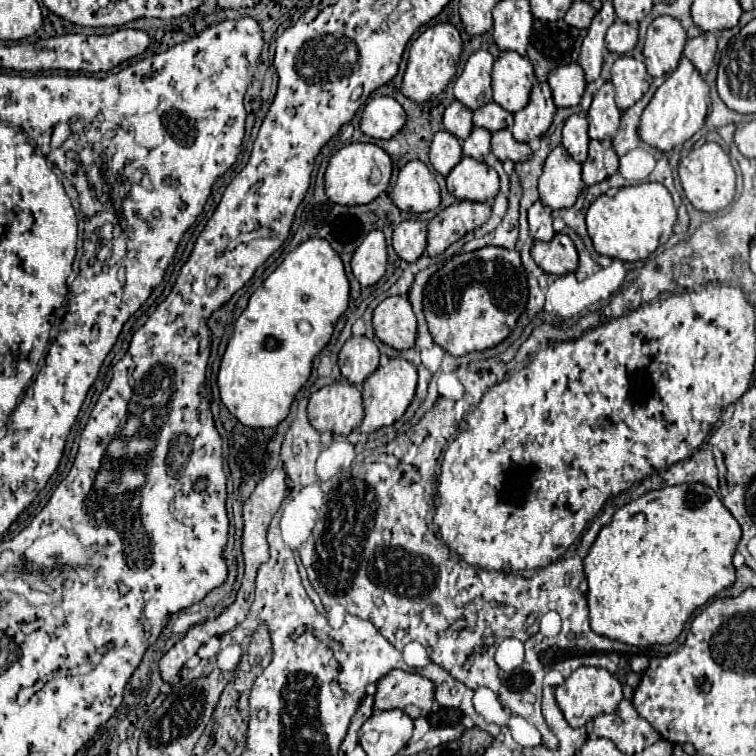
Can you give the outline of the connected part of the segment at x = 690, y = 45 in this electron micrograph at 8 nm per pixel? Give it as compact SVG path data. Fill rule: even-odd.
M703 32L701 36L697 36L693 40L687 40L683 54L705 76L709 72L709 68L713 66L715 52L717 52L717 34L715 32Z

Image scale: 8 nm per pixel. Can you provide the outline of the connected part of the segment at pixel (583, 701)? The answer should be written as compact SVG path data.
M583 666L583 668L577 668L569 678L565 678L565 682L561 686L555 688L555 698L557 698L557 704L559 704L565 720L569 722L569 726L581 728L595 716L613 712L617 708L617 704L623 700L623 692L621 692L619 680L613 678L605 668Z

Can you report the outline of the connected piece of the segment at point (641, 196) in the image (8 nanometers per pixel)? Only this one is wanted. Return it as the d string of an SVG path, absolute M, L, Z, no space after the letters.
M643 182L637 186L619 188L615 196L601 194L587 210L587 232L593 240L597 254L619 258L623 262L645 260L657 246L665 244L673 234L677 208L671 194L663 184Z

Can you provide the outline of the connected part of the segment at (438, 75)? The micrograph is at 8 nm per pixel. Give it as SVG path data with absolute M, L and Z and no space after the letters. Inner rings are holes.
M435 24L429 26L425 32L421 32L409 50L409 62L401 86L403 96L415 102L425 102L439 96L449 84L449 80L455 76L461 52L463 52L463 42L459 30L453 24Z

